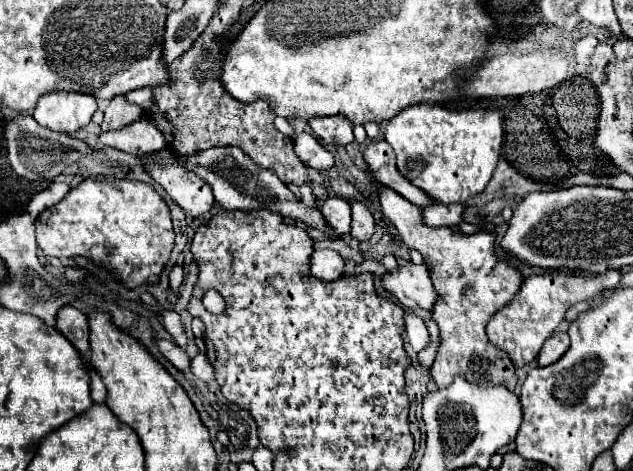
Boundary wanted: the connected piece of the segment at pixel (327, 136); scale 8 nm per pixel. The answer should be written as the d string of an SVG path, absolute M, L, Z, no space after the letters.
M342 115L316 117L316 119L310 119L308 125L312 127L314 135L320 137L326 145L348 145L354 141L352 123Z

